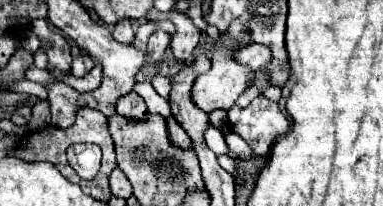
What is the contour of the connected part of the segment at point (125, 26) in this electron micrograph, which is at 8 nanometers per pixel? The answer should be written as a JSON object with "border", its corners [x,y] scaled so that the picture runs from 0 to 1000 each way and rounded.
{"border":[[[321,87],[321,97],[311,97],[311,107],[300,117],[300,146],[295,146],[295,184],[300,184],[305,204],[321,204],[321,214],[342,214],[342,204],[347,204],[347,175],[352,175],[352,155],[342,146],[342,97]]]}

